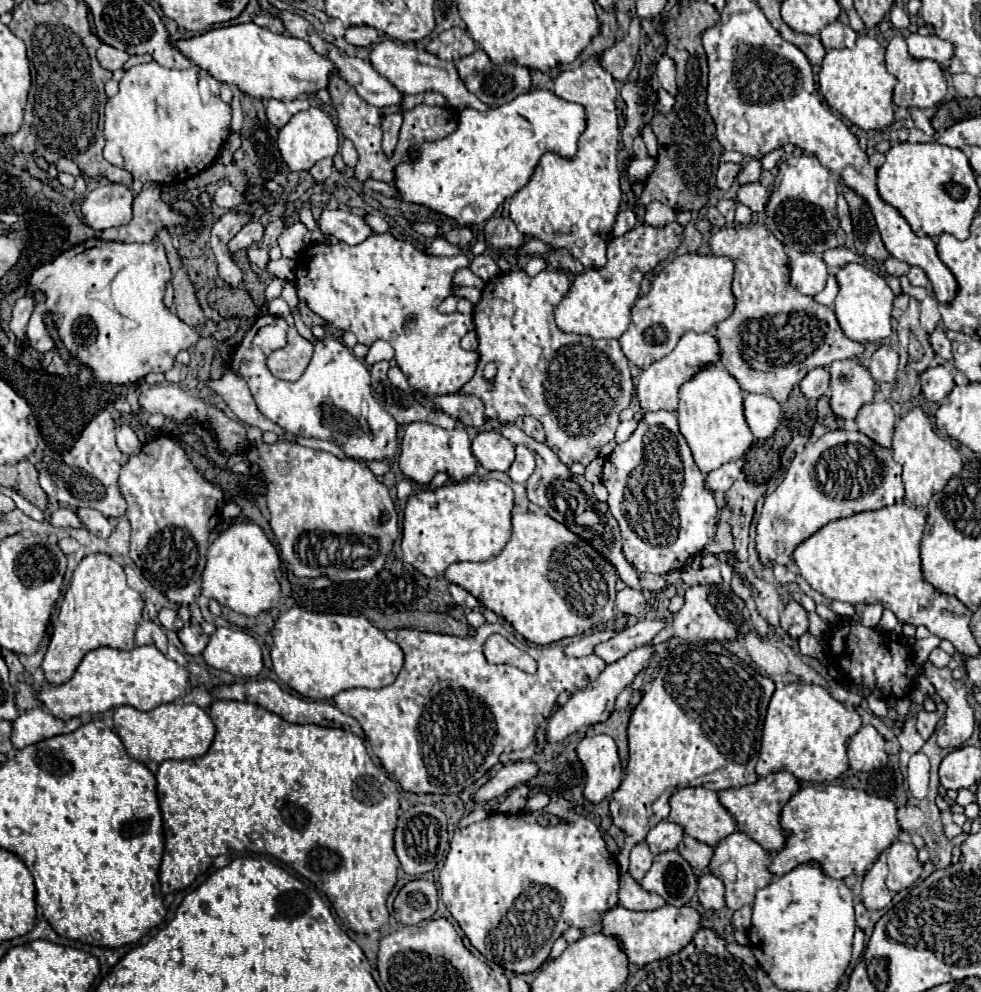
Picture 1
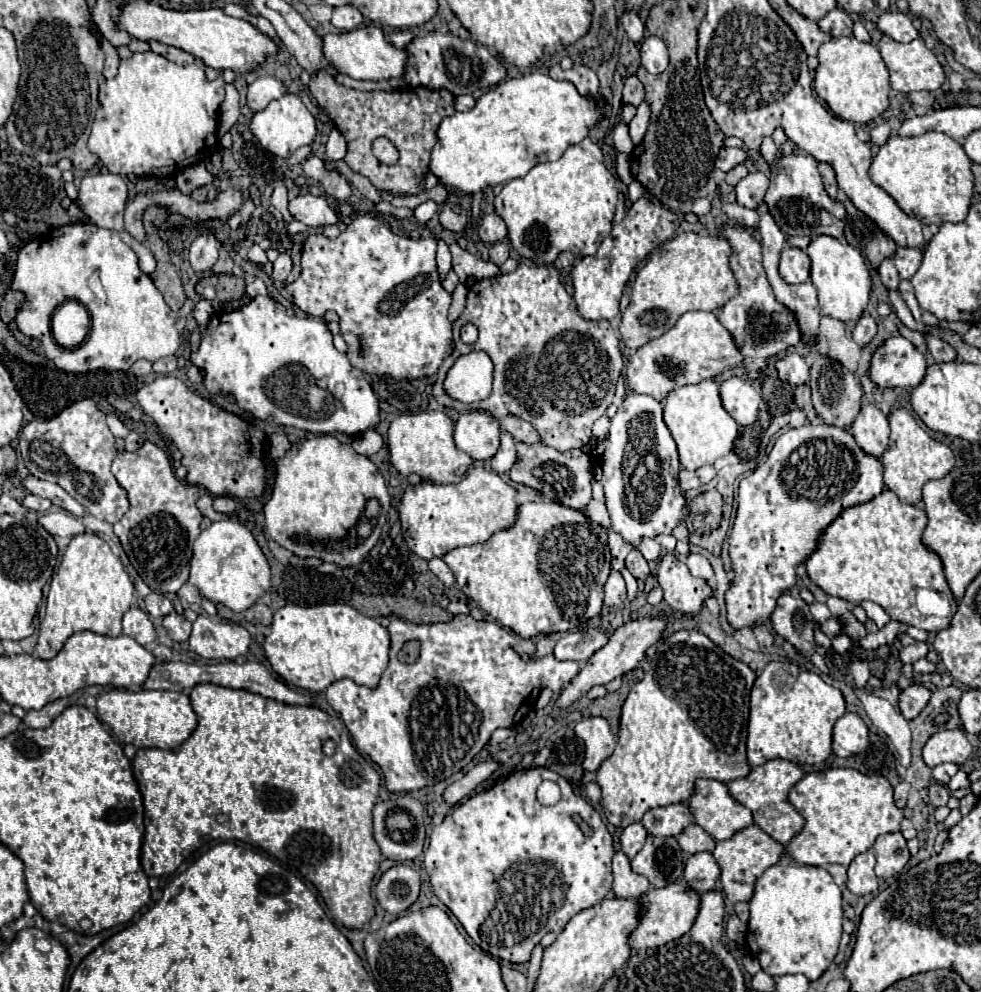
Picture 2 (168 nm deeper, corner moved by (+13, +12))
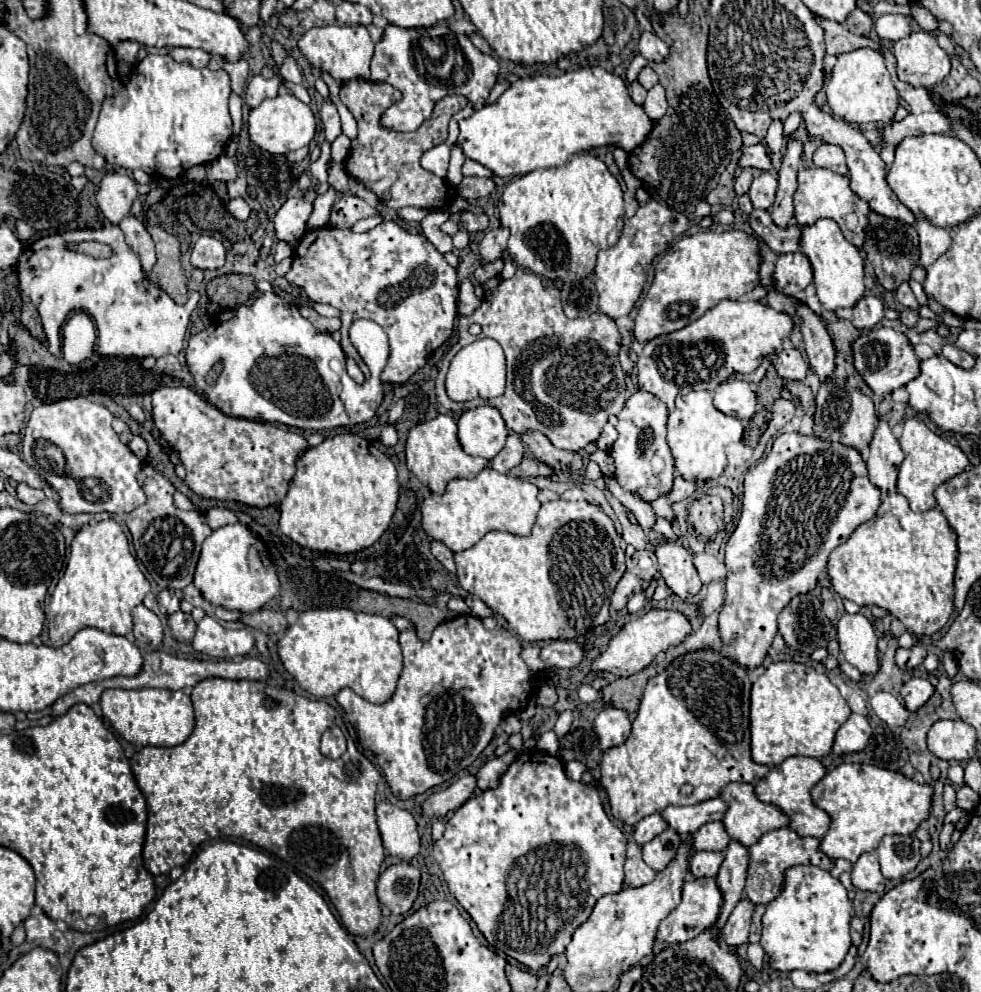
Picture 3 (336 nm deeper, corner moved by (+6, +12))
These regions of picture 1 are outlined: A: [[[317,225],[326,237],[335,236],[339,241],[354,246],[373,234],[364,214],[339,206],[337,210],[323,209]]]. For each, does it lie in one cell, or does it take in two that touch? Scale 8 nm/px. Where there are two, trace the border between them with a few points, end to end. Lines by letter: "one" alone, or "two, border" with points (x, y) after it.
A: one

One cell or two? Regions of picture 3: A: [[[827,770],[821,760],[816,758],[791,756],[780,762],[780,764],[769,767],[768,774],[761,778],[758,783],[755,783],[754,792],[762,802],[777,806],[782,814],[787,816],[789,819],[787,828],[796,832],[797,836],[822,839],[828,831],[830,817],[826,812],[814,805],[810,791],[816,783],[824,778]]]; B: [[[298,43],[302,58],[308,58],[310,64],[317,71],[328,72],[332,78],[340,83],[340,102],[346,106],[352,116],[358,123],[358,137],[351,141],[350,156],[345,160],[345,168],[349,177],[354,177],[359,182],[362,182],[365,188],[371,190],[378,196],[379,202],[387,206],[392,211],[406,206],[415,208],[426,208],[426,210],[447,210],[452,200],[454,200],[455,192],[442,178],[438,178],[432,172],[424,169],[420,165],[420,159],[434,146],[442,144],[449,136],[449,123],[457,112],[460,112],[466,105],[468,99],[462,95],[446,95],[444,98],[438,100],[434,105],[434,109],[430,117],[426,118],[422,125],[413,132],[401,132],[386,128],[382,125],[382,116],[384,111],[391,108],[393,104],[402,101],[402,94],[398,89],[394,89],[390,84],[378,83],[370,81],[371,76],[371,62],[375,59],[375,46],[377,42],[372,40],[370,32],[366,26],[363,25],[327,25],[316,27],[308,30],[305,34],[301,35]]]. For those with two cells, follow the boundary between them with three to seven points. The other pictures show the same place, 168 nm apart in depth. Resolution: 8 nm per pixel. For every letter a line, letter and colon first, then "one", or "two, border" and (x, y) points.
A: one
B: two, border (368, 79), (350, 79), (340, 83)

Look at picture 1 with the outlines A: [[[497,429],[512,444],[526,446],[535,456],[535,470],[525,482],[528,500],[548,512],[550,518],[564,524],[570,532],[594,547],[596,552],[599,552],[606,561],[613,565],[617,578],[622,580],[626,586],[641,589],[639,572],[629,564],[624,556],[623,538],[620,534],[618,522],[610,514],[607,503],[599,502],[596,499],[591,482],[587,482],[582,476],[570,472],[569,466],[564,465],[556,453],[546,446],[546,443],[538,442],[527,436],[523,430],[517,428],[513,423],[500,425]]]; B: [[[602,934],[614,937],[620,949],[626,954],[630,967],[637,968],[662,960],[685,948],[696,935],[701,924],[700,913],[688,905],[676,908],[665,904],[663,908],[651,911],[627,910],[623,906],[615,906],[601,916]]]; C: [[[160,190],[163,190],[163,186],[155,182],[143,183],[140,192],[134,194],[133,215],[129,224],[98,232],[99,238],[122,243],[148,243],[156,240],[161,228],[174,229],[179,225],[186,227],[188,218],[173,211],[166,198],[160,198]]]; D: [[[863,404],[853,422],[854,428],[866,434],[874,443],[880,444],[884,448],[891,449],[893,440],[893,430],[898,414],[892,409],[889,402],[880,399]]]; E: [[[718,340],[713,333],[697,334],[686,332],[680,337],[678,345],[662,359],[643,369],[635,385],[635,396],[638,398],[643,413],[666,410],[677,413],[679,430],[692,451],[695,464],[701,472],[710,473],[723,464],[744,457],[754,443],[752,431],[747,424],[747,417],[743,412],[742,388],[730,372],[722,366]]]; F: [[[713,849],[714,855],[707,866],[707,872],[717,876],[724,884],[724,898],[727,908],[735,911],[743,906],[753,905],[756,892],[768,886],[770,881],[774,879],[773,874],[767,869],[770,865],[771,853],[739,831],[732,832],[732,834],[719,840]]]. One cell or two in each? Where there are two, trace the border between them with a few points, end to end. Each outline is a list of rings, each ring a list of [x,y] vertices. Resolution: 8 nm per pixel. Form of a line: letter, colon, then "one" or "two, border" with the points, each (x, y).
A: one
B: one
C: one
D: one
E: two, border (718, 361), (702, 365), (678, 389), (678, 403), (675, 410)
F: one

